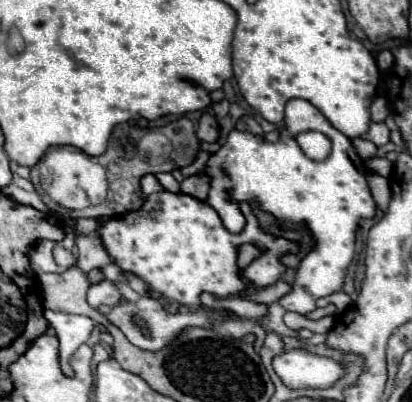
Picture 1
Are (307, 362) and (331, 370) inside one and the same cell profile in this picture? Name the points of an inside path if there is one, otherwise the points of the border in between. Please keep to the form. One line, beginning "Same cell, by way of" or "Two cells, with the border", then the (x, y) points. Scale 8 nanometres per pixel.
Same cell, by way of (319, 366)

